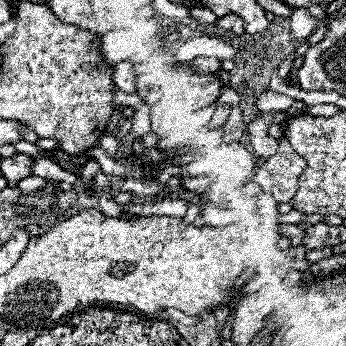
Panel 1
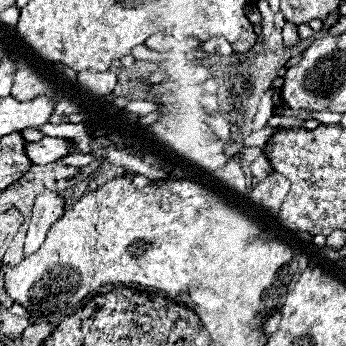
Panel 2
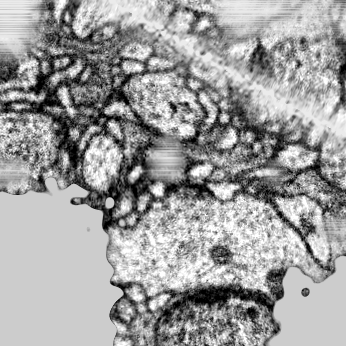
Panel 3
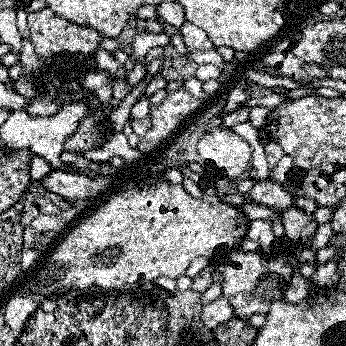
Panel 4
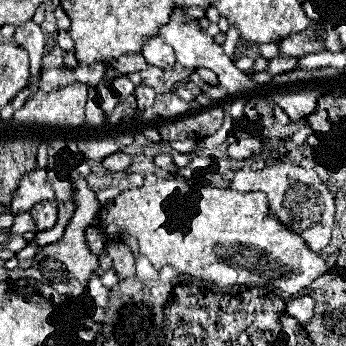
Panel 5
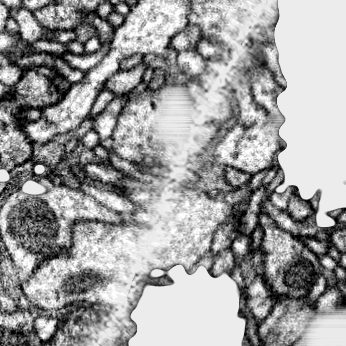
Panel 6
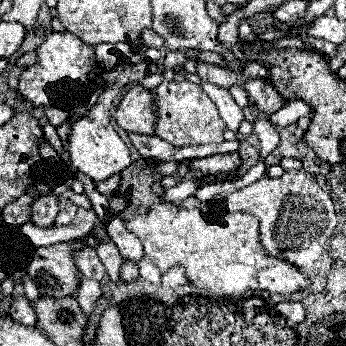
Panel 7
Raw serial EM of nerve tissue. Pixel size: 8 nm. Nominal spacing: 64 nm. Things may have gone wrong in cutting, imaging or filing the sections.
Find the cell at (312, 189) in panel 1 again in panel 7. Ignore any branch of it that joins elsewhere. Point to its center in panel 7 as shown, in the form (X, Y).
(3, 161)

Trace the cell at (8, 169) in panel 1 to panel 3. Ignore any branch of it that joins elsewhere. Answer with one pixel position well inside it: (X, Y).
(293, 157)

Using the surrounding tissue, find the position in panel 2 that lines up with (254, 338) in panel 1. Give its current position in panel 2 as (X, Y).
(258, 304)

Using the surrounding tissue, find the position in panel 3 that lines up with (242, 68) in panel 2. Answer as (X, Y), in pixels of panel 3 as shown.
(82, 53)

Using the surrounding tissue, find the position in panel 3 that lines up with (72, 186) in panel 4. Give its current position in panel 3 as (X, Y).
(278, 162)

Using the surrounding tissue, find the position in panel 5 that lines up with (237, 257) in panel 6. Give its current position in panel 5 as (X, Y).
(111, 249)

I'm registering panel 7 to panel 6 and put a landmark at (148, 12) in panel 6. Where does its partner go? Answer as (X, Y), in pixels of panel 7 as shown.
(188, 8)

